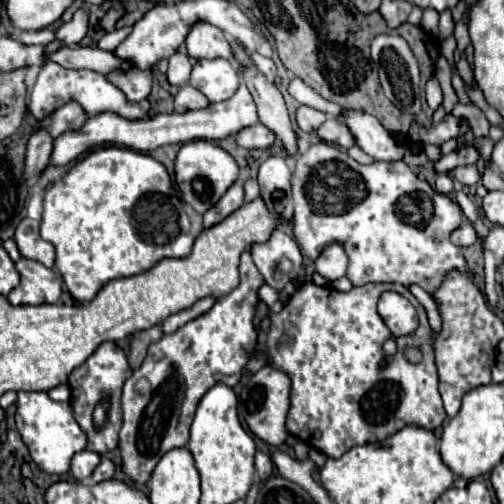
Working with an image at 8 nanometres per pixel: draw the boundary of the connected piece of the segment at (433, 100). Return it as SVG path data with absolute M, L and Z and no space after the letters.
M434 76L426 84L426 102L432 110L436 110L442 104L442 90L440 90L440 84Z

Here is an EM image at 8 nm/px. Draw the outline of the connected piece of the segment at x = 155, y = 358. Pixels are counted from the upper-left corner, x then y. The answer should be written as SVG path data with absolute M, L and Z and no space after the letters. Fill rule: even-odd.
M244 250L240 256L240 286L232 290L230 294L222 296L210 312L202 314L196 320L190 320L186 326L176 330L174 334L164 334L158 342L150 344L148 356L144 358L142 366L138 372L134 372L122 388L122 412L124 412L124 422L118 434L118 448L120 448L120 458L122 458L122 472L136 484L146 484L150 480L152 470L160 462L160 458L174 448L182 448L188 444L188 432L190 424L196 412L196 406L200 398L206 394L210 386L216 382L222 382L226 386L234 386L240 376L242 376L242 366L250 360L254 346L256 346L256 328L254 328L254 308L258 302L258 288L264 282L262 274L254 266L250 252ZM138 378L146 378L150 382L150 392L148 394L138 394L134 390L134 384Z

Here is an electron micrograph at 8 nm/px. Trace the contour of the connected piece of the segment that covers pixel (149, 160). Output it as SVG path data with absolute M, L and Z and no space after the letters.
M118 146L88 154L76 162L62 180L46 190L40 236L56 246L56 268L76 302L90 302L96 292L114 278L146 272L164 258L184 258L194 244L194 236L182 230L176 190L172 188L166 168L148 154Z

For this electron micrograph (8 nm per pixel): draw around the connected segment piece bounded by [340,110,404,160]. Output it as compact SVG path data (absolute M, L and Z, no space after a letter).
M348 110L342 118L356 138L356 144L374 160L402 160L404 146L370 114Z

